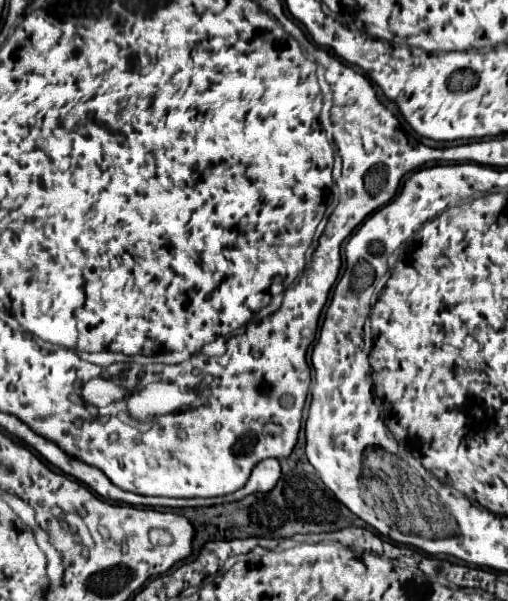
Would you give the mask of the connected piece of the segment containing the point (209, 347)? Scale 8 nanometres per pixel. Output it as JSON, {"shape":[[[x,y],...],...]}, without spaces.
{"shape":[[[219,336],[213,342],[206,344],[202,349],[202,352],[210,357],[223,355],[226,352],[225,338]]]}

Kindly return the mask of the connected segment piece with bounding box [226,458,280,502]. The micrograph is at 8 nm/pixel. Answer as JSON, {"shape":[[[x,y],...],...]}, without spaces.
{"shape":[[[274,458],[262,460],[252,470],[252,476],[246,482],[244,488],[240,488],[240,490],[236,490],[232,494],[226,494],[226,502],[242,500],[244,496],[248,496],[252,492],[270,492],[276,486],[278,478],[280,478],[280,464],[278,464],[278,460],[274,460]]]}

